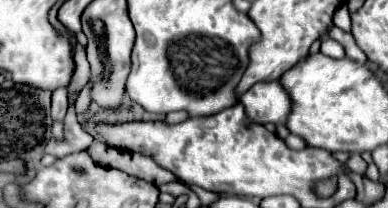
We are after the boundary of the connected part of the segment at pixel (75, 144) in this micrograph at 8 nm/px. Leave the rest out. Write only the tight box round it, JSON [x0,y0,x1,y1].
[45,105,93,157]

